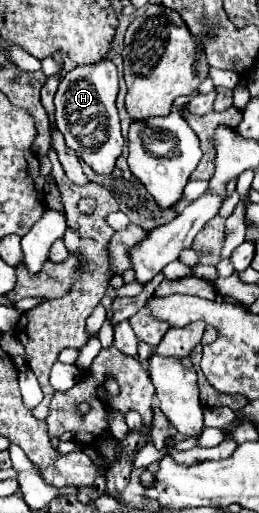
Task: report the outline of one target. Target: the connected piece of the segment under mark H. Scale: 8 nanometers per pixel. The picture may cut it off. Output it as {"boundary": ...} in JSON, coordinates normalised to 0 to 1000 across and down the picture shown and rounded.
{"boundary":[[[398,117],[398,125],[297,129],[259,140],[212,183],[212,230],[220,253],[243,261],[251,281],[375,339],[429,339],[444,327],[444,312],[475,296],[475,265],[459,222],[444,211],[459,168],[452,168],[452,133],[429,117]]]}

